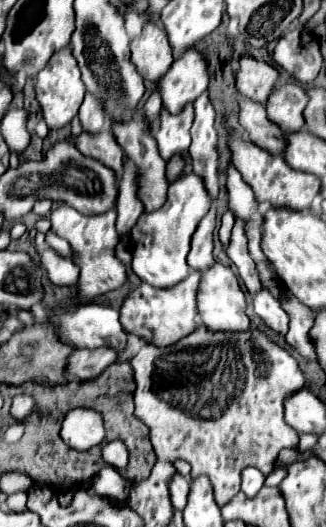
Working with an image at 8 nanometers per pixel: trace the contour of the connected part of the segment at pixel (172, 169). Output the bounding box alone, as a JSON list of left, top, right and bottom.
[167,156,185,182]

